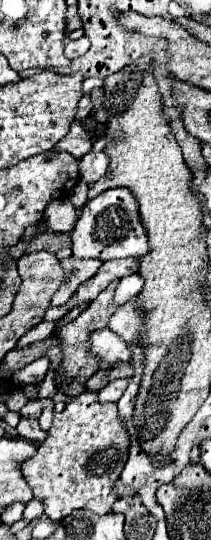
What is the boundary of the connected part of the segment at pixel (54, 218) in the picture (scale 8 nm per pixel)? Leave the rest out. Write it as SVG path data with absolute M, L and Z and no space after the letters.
M56 199L46 207L44 225L49 231L56 233L71 233L78 219L78 211L68 199Z

